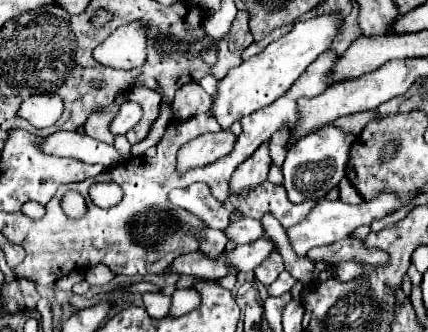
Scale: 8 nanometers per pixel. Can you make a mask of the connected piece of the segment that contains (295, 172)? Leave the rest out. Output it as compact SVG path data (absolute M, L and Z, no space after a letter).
M325 125L323 129L303 137L297 145L293 145L287 151L287 159L283 163L283 175L285 175L285 189L291 203L303 203L303 201L317 201L325 197L333 187L339 185L339 181L345 177L345 167L349 161L349 149L355 141L353 133L345 133L343 129L335 125Z

